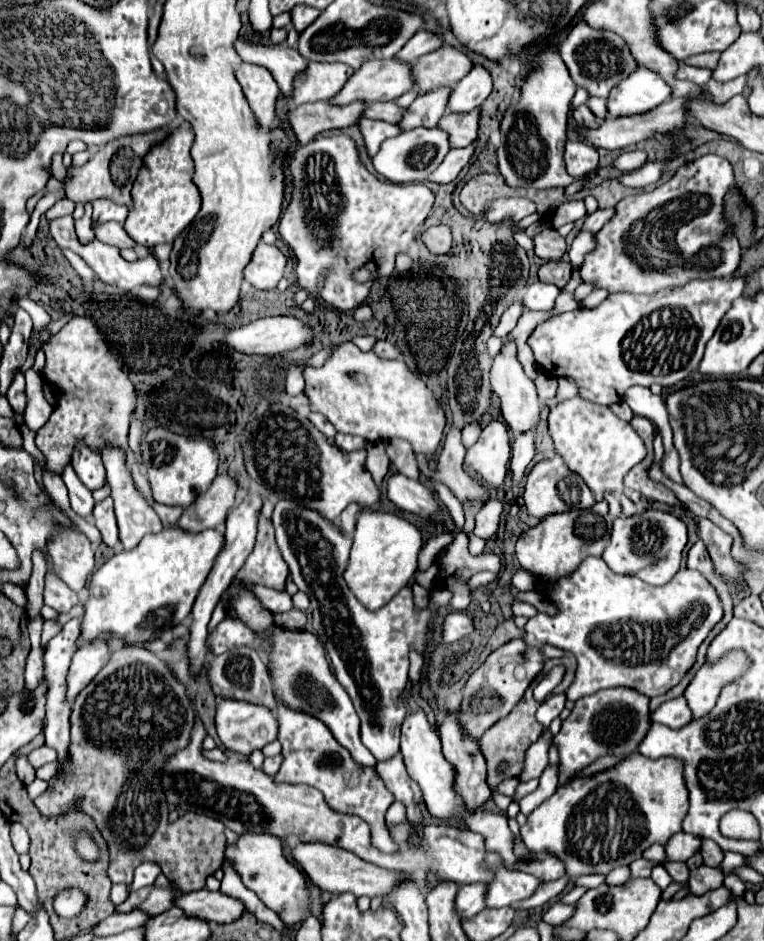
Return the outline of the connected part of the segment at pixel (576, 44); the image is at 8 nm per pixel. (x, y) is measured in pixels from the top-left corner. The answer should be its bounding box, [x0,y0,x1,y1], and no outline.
[560,22,638,98]

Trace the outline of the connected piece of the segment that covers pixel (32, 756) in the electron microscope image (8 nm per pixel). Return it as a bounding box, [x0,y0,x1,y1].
[28,746,58,768]

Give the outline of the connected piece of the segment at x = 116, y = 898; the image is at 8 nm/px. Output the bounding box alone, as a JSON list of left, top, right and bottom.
[110,884,128,906]

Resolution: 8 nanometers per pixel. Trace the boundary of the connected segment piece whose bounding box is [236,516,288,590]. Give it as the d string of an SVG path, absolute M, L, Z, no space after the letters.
M260 516L256 546L236 578L262 584L274 590L284 590L288 578L288 566L276 546L272 522L268 522L264 516Z

